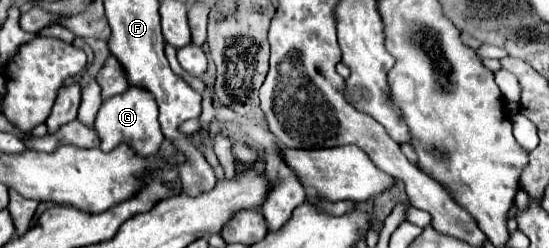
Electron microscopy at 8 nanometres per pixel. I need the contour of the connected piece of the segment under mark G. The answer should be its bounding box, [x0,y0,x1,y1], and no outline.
[94,85,164,157]

